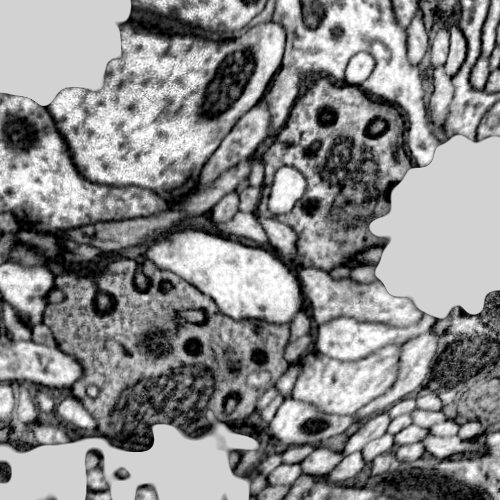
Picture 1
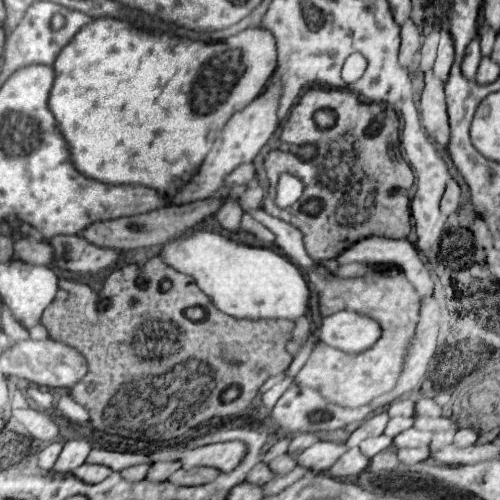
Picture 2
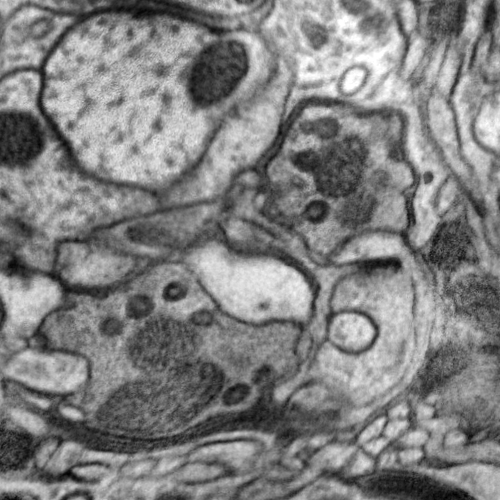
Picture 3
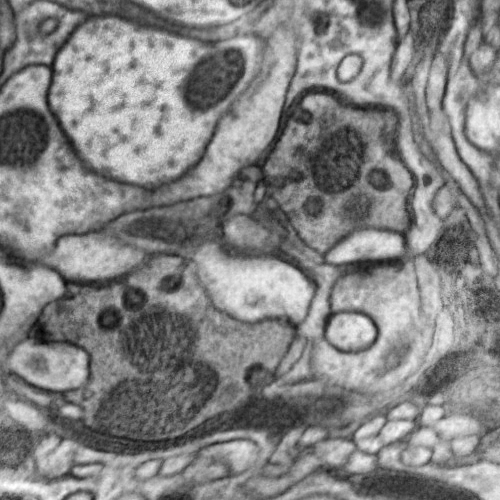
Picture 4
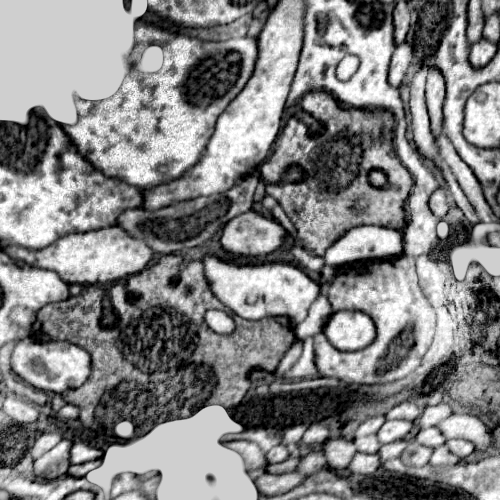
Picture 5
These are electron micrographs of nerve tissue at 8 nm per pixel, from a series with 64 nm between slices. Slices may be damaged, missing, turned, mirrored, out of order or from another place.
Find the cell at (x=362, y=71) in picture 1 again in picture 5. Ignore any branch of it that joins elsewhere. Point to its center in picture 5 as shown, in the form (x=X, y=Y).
(x=346, y=71)

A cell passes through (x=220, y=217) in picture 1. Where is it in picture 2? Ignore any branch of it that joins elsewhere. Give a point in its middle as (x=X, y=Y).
(x=230, y=216)

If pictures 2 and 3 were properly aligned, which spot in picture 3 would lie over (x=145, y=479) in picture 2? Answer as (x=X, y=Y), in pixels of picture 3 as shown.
(x=142, y=477)

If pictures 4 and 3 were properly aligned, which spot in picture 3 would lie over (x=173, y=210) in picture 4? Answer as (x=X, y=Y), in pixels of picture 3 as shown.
(x=173, y=215)

